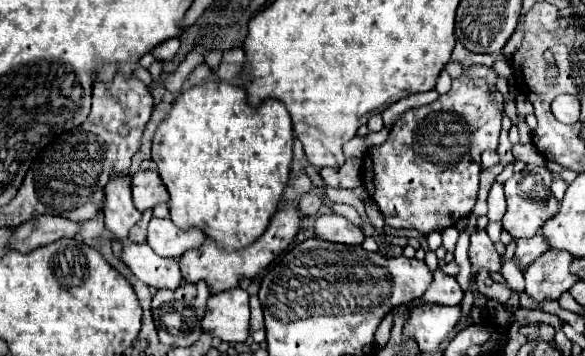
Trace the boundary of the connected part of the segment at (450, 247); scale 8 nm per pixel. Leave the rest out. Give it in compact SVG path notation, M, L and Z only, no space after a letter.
M447 227L441 235L443 235L443 247L447 251L455 251L455 245L457 245L457 239L459 239L459 229L457 227Z

